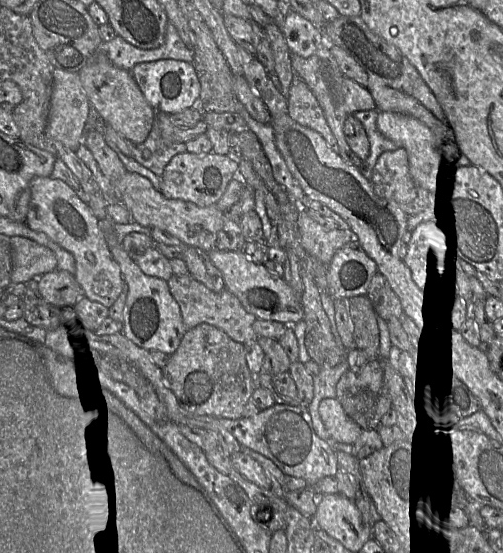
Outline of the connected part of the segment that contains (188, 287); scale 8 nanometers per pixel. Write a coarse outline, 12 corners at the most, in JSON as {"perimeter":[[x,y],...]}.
{"perimeter":[[189,274],[167,284],[187,330],[206,323],[243,345],[257,318]]}

